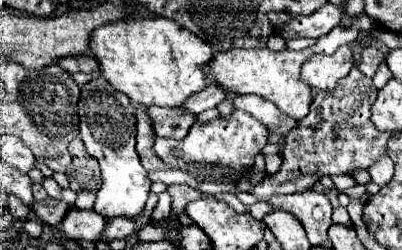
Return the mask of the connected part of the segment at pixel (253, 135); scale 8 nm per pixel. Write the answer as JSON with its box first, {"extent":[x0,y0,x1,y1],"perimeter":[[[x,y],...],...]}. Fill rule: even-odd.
{"extent":[155,111,267,182],"perimeter":[[[233,111],[233,119],[213,119],[209,123],[193,123],[187,137],[181,141],[173,141],[173,139],[155,139],[155,153],[159,155],[159,159],[169,167],[175,167],[186,171],[197,181],[202,182],[203,176],[199,176],[199,172],[195,163],[209,163],[219,167],[225,175],[229,173],[243,173],[253,165],[255,155],[261,153],[261,149],[267,145],[267,127],[263,123],[257,123],[257,119],[253,119],[251,115],[245,115],[245,111]]]}

